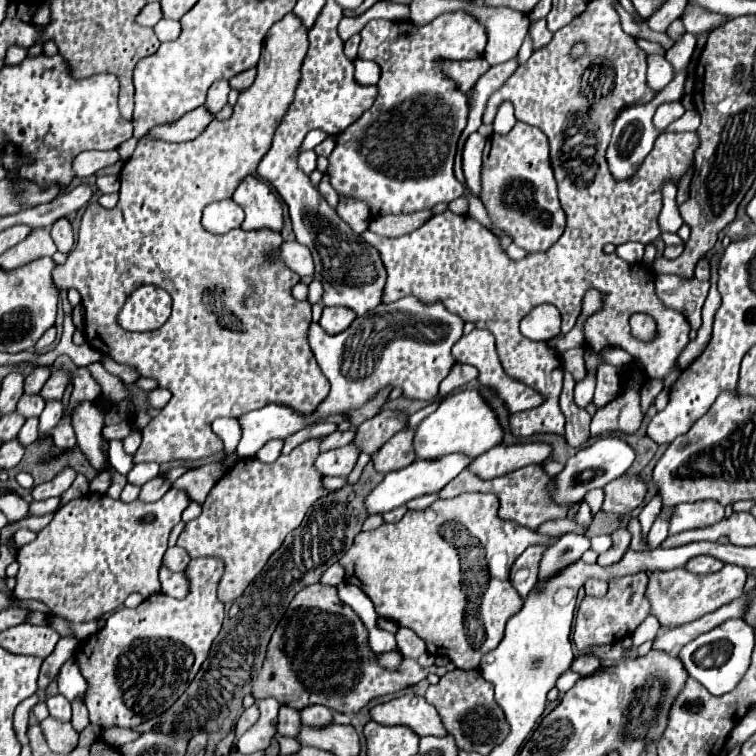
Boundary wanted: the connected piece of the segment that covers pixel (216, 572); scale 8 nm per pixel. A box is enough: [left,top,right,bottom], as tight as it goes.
[77,557,225,729]

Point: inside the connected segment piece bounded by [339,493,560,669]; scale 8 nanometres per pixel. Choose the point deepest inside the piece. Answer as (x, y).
(433, 577)

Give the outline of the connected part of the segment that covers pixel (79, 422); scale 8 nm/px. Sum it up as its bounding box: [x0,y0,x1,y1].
[73,403,107,473]

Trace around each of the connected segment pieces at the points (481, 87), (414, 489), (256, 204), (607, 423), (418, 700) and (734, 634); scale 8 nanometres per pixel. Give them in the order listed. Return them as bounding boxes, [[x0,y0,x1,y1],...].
[[454,57,519,183],[365,453,473,515],[233,175,283,233],[591,389,643,435],[371,697,445,737],[677,619,755,695]]

